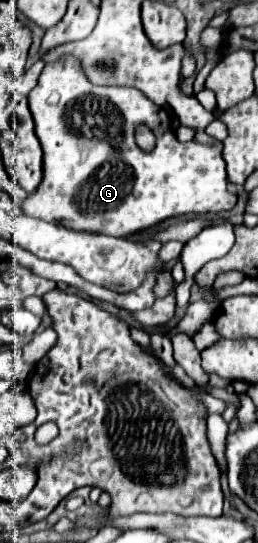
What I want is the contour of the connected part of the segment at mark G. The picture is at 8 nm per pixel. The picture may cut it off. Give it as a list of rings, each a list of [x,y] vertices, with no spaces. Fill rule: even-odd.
[[[63,56],[57,62],[45,64],[37,88],[29,94],[29,108],[35,118],[35,134],[43,148],[43,180],[37,190],[19,204],[27,216],[79,232],[135,236],[173,216],[219,214],[235,206],[235,196],[225,188],[227,176],[225,160],[221,158],[221,142],[179,144],[165,108],[149,102],[145,94],[133,88],[91,84],[75,56]],[[137,124],[147,124],[157,138],[157,146],[149,154],[135,146],[133,130]]]

